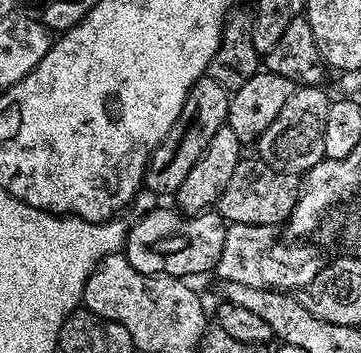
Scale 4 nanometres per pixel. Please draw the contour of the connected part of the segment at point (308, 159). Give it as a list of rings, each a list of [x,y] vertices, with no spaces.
[[[299,86],[292,91],[291,97],[281,106],[277,118],[269,122],[269,126],[261,133],[257,141],[258,159],[263,160],[268,168],[274,168],[277,172],[288,174],[305,174],[313,166],[317,166],[325,159],[323,154],[323,135],[325,134],[325,118],[329,114],[331,100],[326,91],[319,86]]]

